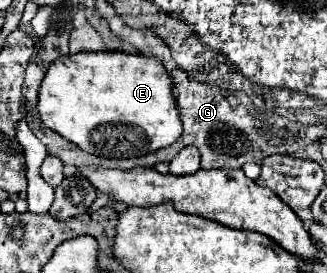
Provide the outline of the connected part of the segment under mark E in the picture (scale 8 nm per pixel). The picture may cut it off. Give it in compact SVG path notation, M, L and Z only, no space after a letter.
M123 51L77 53L49 65L39 87L37 109L49 129L83 151L101 157L129 159L169 147L181 137L183 127L171 87L171 77L155 57L129 55Z

